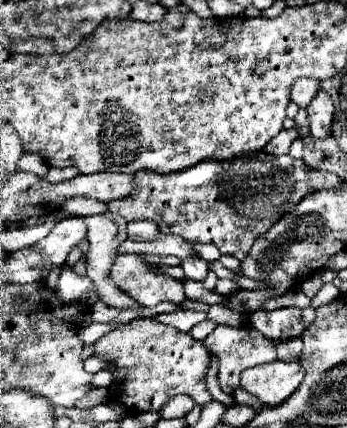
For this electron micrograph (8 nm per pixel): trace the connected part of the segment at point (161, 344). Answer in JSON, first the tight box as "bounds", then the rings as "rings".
{"bounds":[94,317,212,411],"rings":[[[152,317],[132,319],[126,325],[116,325],[108,335],[96,341],[94,355],[106,359],[104,369],[114,375],[110,399],[116,401],[118,393],[118,401],[128,409],[158,411],[170,397],[178,393],[190,395],[198,405],[212,399],[204,381],[210,363],[210,353],[206,347],[200,341],[194,341],[190,333],[162,325]]]}

